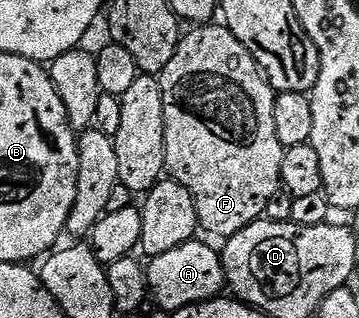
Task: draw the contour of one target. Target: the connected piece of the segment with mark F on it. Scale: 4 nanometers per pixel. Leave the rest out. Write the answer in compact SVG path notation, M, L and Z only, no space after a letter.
M217 22L193 26L177 41L175 58L159 73L163 90L163 122L165 123L165 170L178 180L195 198L200 231L228 238L239 234L248 224L262 219L267 202L282 191L281 167L286 148L275 134L275 93L261 73L255 58Z

